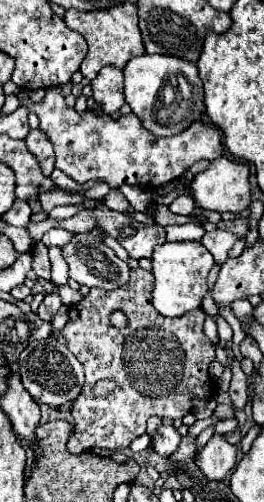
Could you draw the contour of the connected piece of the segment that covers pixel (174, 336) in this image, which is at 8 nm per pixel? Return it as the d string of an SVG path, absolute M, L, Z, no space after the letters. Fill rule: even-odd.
M137 268L131 270L131 280L127 286L121 286L113 292L107 292L103 288L91 288L91 292L79 304L69 308L69 320L61 332L69 340L67 348L85 366L85 386L71 408L75 434L69 438L67 448L73 454L95 448L109 452L125 450L137 436L145 432L147 420L151 416L163 416L171 420L183 418L191 412L193 398L215 396L215 384L209 376L209 364L215 360L215 348L203 332L203 308L197 308L195 312L179 318L161 316L151 304L153 280L155 278L151 272ZM115 308L121 308L129 318L129 326L125 330L109 326L109 312Z

